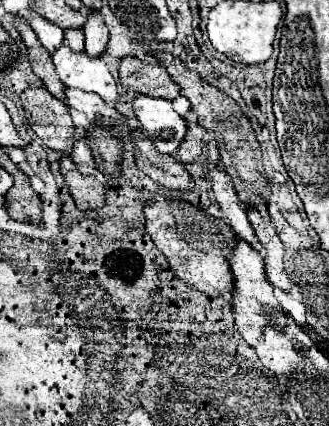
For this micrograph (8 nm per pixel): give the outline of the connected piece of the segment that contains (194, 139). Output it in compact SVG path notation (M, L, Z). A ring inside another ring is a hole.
M190 123L190 129L182 141L182 145L178 147L178 159L182 163L194 163L206 149L206 143L204 143L204 127L200 127L198 123Z

